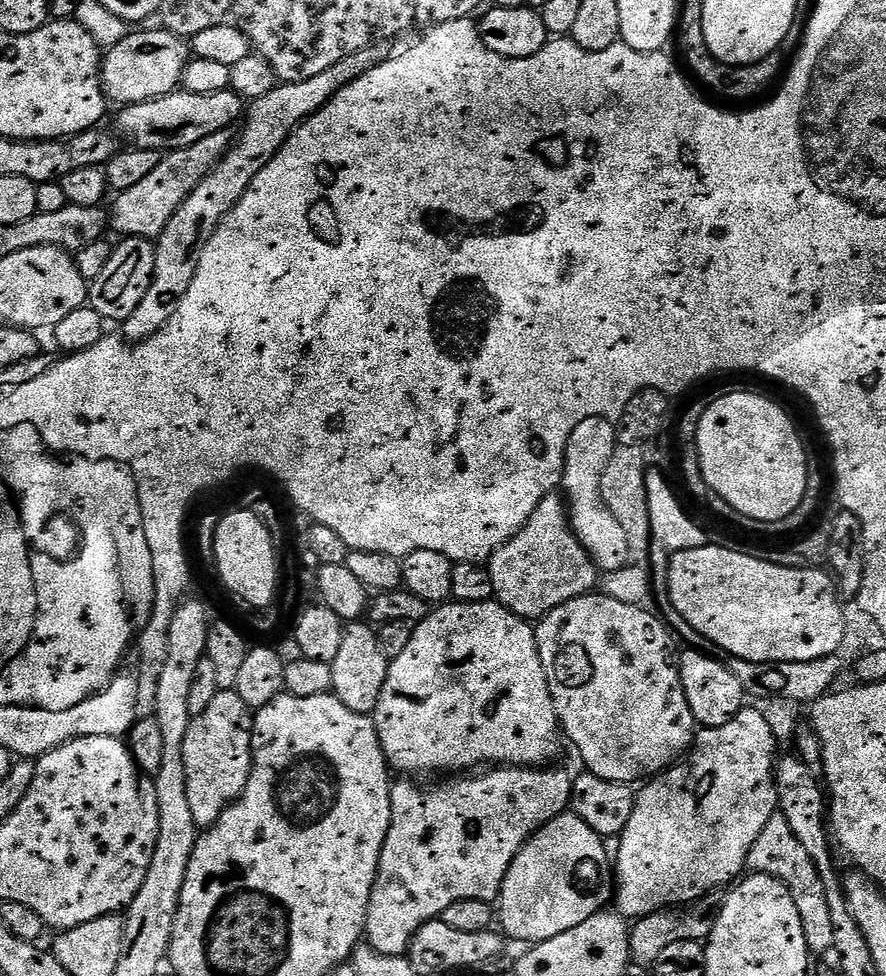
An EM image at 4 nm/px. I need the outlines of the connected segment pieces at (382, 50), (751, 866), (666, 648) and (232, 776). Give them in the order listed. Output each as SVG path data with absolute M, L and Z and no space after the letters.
M377 42L342 58L342 62L330 66L330 70L314 78L306 78L293 84L277 83L276 88L270 90L270 94L251 101L242 120L244 129L241 130L240 136L238 132L232 147L225 152L224 157L216 163L208 176L202 178L202 182L198 182L198 186L186 198L186 202L182 202L178 210L174 210L174 218L166 222L166 230L162 230L162 234L155 237L156 262L150 290L146 290L146 298L138 302L138 310L134 310L130 318L122 321L125 332L123 335L129 341L147 340L155 332L162 330L162 326L166 326L174 310L178 310L178 302L182 302L186 290L190 290L190 282L194 282L194 257L198 249L204 241L212 237L212 231L224 220L224 215L240 201L250 182L254 182L256 175L274 159L288 137L309 116L313 116L319 108L324 107L336 93L341 92L350 82L354 82L383 60L387 60L389 55L390 49L383 42Z
M777 814L766 822L766 830L758 834L758 842L750 846L750 854L746 865L749 873L761 872L767 876L778 878L790 890L790 898L794 898L794 906L798 906L798 915L802 917L802 931L806 933L806 946L813 957L824 956L833 951L834 929L830 919L829 903L826 902L825 887L815 870L801 843L794 838L786 818Z
M589 594L574 598L570 602L555 608L550 615L545 616L543 620L535 625L536 645L542 658L542 666L546 670L546 682L550 686L550 694L554 698L556 717L560 720L560 727L567 743L569 740L576 747L577 754L584 759L583 767L606 782L636 786L653 776L659 776L661 772L677 763L691 749L692 742L696 738L698 725L694 714L690 710L690 702L686 702L686 694L682 690L678 647L676 648L675 642L672 641L674 636L669 625L663 619L660 621L654 613L647 612L647 607L627 605L615 601L614 598L605 594L596 595Z
M221 690L205 713L192 717L186 730L186 742L182 746L182 762L186 770L186 798L194 813L197 829L207 830L216 824L225 810L239 800L246 790L246 782L252 773L252 726L254 712L238 698L235 690Z

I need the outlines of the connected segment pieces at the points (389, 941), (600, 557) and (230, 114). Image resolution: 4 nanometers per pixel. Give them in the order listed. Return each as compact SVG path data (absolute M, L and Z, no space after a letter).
M496 766L479 774L445 779L448 780L445 784L436 784L428 789L393 783L390 794L390 830L382 846L378 874L370 894L364 927L366 943L382 956L404 956L412 945L416 931L431 920L443 917L444 911L456 902L495 901L514 858L526 841L555 816L569 811L574 776L556 767L545 766L533 770Z
M587 416L585 420L578 422L578 426L574 426L564 451L562 492L566 497L568 519L572 521L572 533L588 551L588 556L597 569L604 574L618 572L630 563L626 534L614 514L610 514L600 493L602 474L606 474L606 466L610 466L610 458L616 447L618 441L615 423L603 420L601 416Z
M177 90L141 104L121 107L119 111L120 128L132 139L129 141L135 147L171 150L185 148L194 142L202 142L202 138L210 134L231 129L231 124L245 115L246 104L231 90L218 94L190 94Z

